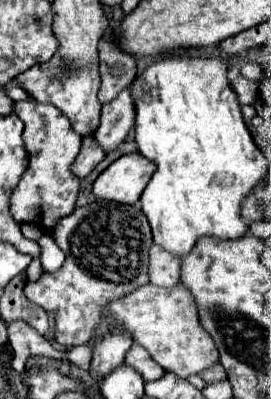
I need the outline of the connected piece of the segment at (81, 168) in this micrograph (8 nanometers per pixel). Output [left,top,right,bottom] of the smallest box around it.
[72,136,106,178]

